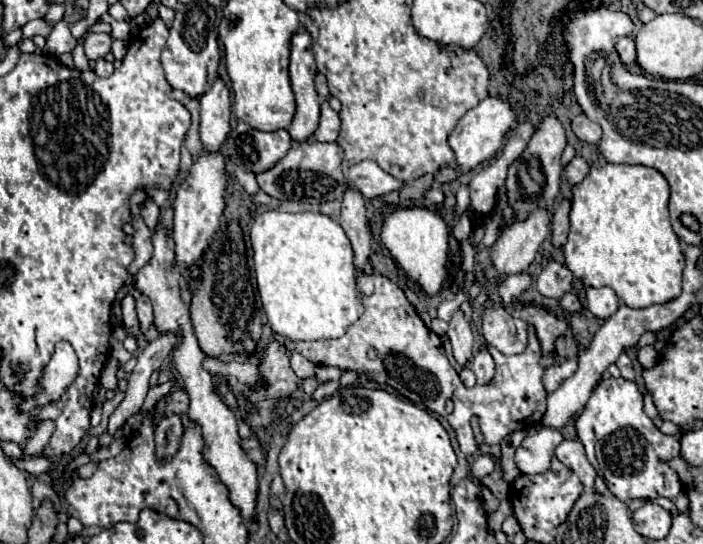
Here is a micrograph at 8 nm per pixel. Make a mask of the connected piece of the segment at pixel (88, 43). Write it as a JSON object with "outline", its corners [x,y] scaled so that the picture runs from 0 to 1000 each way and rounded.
{"outline":[[[137,59],[122,63],[119,66],[119,92],[122,92],[125,110],[145,107],[156,92],[156,77],[159,77],[159,70],[154,63],[137,63]]]}

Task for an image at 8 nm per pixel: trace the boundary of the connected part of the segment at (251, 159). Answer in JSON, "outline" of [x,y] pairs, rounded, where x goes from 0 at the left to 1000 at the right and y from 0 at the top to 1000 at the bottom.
{"outline":[[[339,224],[319,261],[319,279],[336,305],[347,305],[358,320],[384,313],[395,294],[407,287],[415,257],[407,239],[373,243]]]}

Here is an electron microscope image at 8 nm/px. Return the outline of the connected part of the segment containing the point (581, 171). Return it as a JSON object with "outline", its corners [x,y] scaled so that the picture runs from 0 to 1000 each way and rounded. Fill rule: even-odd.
{"outline":[[[817,287],[805,305],[802,305],[802,316],[805,316],[805,327],[811,338],[822,338],[825,331],[831,331],[831,324],[836,320],[836,309],[839,301],[828,290],[828,287]]]}

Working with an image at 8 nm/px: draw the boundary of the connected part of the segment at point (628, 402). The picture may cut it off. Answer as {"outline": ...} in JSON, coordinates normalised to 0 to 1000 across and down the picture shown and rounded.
{"outline":[[[859,695],[825,757],[819,790],[848,871],[856,875],[865,901],[882,919],[930,919],[936,912],[959,919],[970,904],[964,871],[950,857],[950,849],[967,835],[967,805],[942,798],[916,761],[913,724],[902,702],[888,695]]]}

